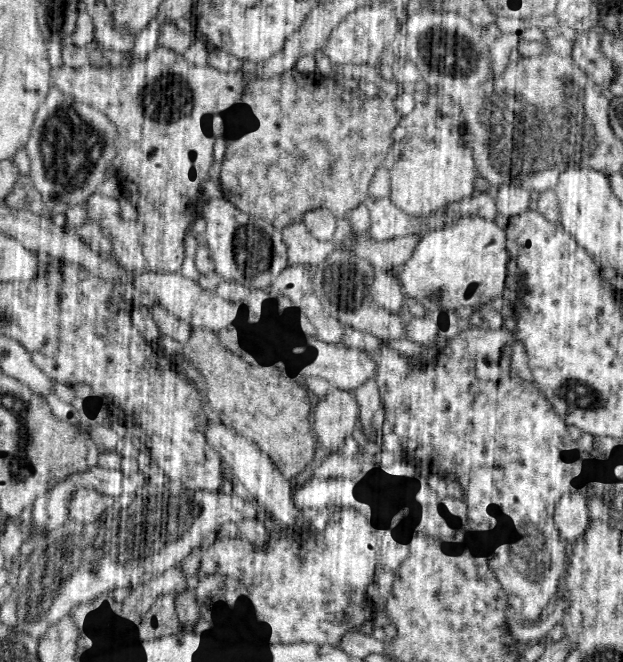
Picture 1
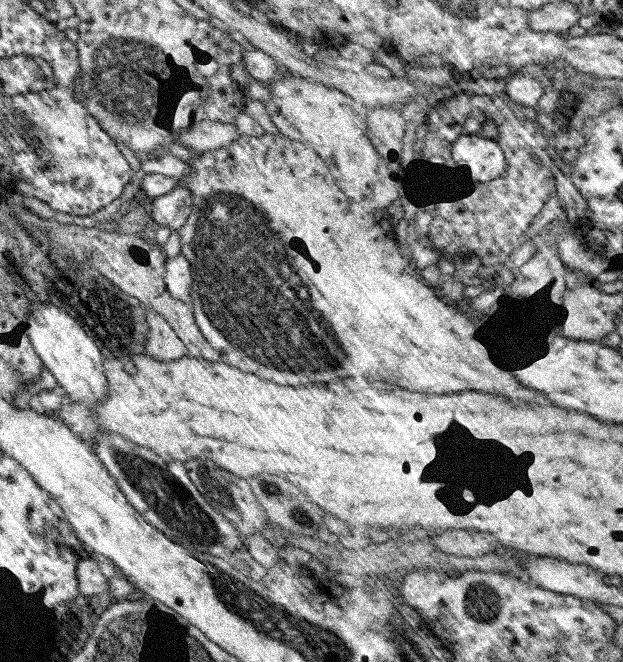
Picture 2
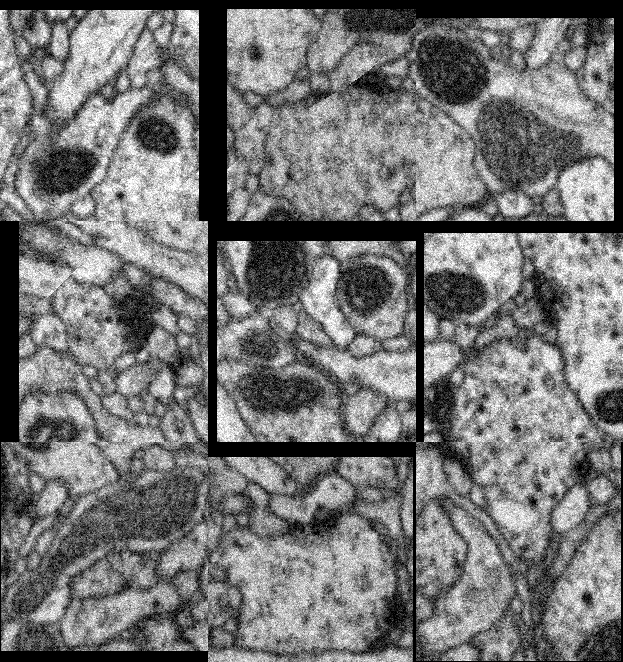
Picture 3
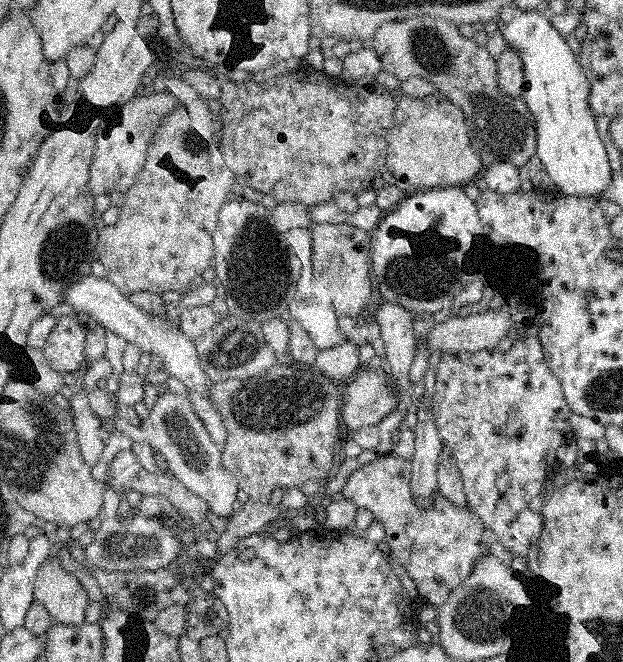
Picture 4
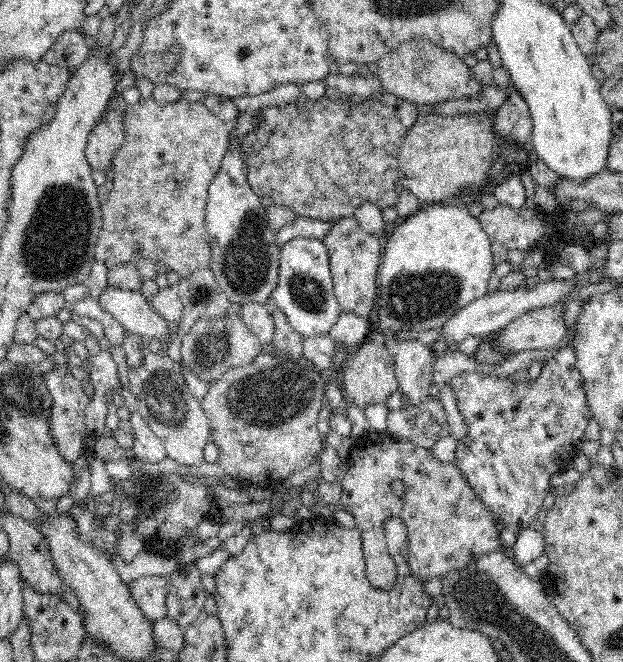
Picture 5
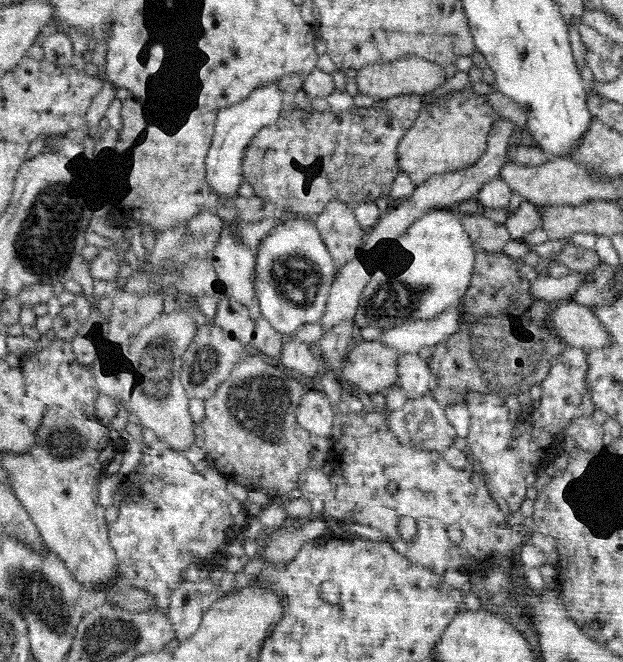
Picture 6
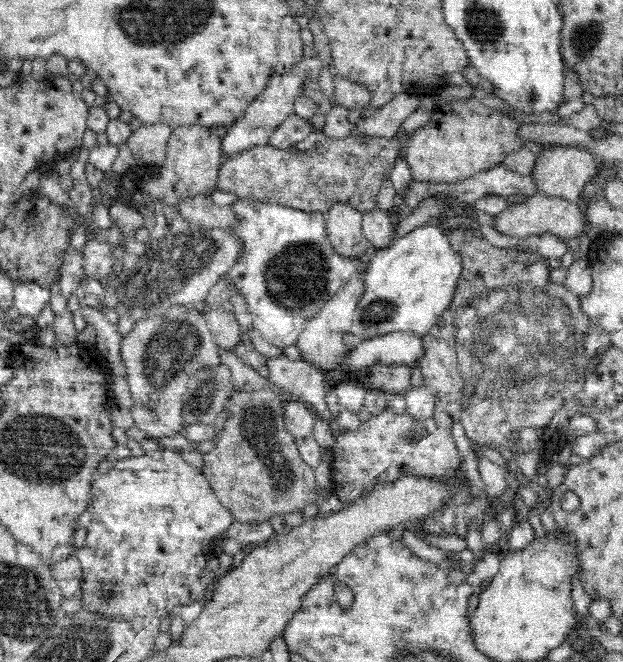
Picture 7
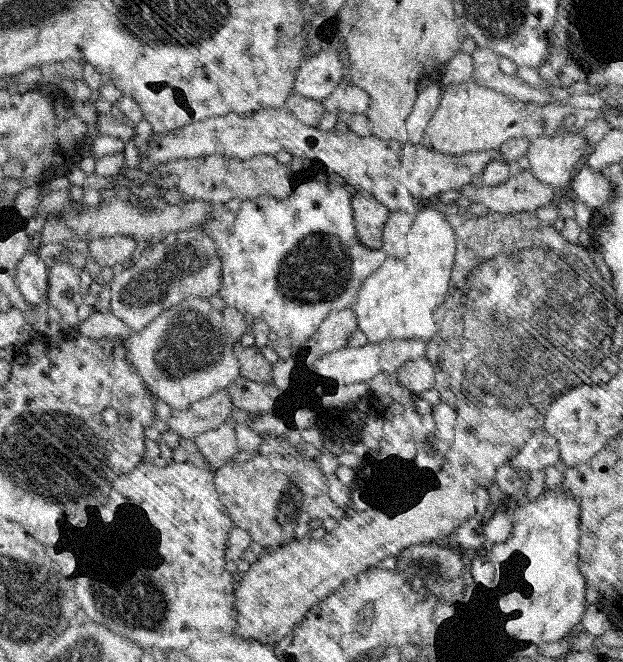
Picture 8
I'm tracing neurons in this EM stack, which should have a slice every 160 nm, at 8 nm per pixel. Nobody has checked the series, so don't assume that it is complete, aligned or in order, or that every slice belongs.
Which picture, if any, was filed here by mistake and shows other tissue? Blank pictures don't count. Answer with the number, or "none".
2

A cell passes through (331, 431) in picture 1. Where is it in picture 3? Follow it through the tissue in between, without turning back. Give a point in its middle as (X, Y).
(362, 410)

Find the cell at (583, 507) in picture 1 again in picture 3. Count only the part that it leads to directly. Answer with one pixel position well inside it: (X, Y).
(574, 506)

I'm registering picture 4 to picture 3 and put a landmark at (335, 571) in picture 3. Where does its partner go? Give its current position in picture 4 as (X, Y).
(334, 581)

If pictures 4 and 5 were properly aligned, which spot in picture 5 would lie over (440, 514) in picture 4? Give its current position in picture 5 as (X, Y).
(430, 500)

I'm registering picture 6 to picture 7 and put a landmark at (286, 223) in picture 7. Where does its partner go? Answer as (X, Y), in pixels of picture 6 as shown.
(287, 211)

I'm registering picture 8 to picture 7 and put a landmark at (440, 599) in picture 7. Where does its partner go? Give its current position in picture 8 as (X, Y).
(430, 619)

